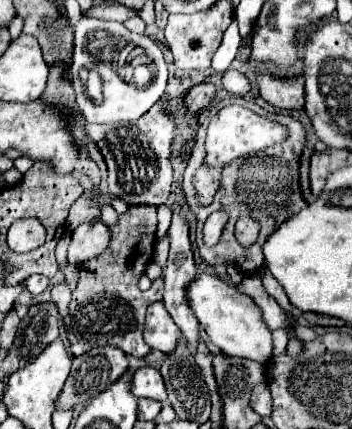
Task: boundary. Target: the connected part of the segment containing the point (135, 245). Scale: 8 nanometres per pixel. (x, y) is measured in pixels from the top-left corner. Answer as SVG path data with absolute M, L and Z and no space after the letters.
M132 205L118 217L118 223L108 227L112 237L110 245L94 259L78 265L80 277L68 305L68 317L64 319L66 339L74 357L94 347L112 345L122 349L126 355L144 357L150 347L142 339L142 323L148 305L162 299L164 281L154 281L146 293L138 289L138 279L144 275L146 265L154 255L156 241L156 207L154 205Z

